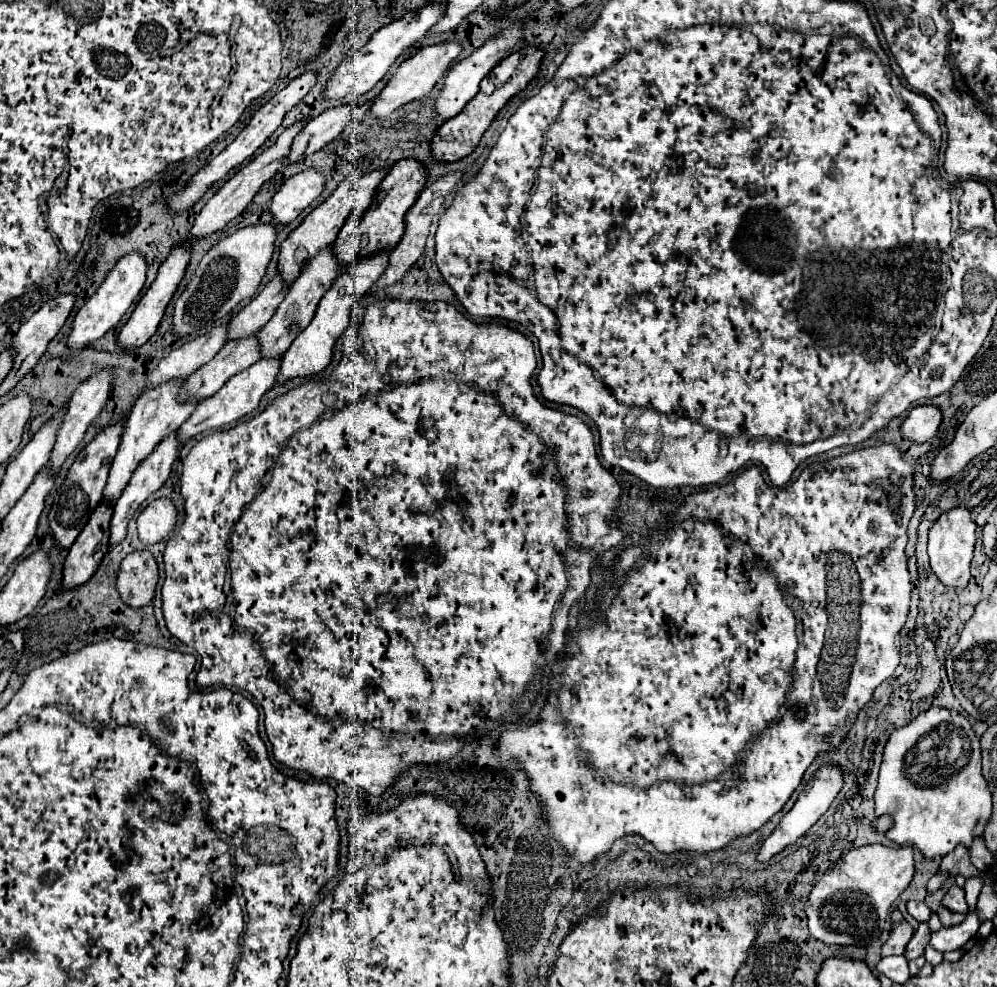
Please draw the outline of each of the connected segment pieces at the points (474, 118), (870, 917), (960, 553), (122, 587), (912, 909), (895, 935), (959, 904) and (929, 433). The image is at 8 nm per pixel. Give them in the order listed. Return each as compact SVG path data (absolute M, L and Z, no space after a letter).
M524 48L520 52L510 54L508 58L504 58L496 68L492 68L492 72L480 82L480 90L478 94L466 104L466 108L454 116L454 120L444 122L432 142L430 142L430 152L432 158L438 162L456 162L466 158L468 154L472 154L472 150L480 144L482 134L488 130L488 126L492 124L492 120L496 118L496 114L500 112L500 108L520 90L526 88L526 84L538 74L540 68L540 60L542 60L544 52L538 48Z
M868 844L852 848L836 862L836 866L826 870L810 892L810 900L806 902L810 934L816 940L838 946L872 944L880 938L892 904L904 888L908 888L912 874L914 852L910 846L890 848L882 844Z
M952 508L948 512L942 512L940 518L934 522L934 526L928 532L928 554L930 566L944 586L956 590L966 588L970 580L970 560L974 552L974 542L976 542L976 522L972 520L970 510Z
M134 552L122 560L116 590L130 608L144 608L152 602L158 582L158 566L150 552Z
M908 902L906 904L906 908L908 908L908 912L918 920L918 922L928 922L930 920L930 916L932 916L932 910L924 904L924 902Z
M906 920L898 922L890 932L888 942L882 946L882 956L890 956L890 954L898 954L900 956L900 954L904 954L906 944L910 942L912 934L914 934L914 930Z
M952 884L948 888L948 892L942 898L942 904L952 912L962 912L962 914L968 912L968 906L966 906L966 900L964 900L964 890L956 884Z
M922 404L912 408L908 418L902 422L902 434L904 438L910 438L912 442L928 442L942 422L942 410L934 404Z

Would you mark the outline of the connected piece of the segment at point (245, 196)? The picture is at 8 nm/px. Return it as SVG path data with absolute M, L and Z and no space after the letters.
M296 122L294 126L286 128L286 130L280 134L280 138L278 138L278 142L276 142L274 146L270 146L270 148L264 150L260 156L256 156L252 162L248 162L248 166L242 166L242 168L204 204L204 208L200 210L200 214L196 216L196 220L194 220L192 228L190 228L190 238L192 238L192 240L208 238L208 236L212 236L214 232L222 230L222 228L224 228L230 220L234 220L238 214L242 214L242 210L250 204L250 200L252 200L254 194L260 190L260 186L262 186L266 180L270 180L270 178L278 172L278 168L282 166L282 158L288 154L294 136L296 136L302 128L304 128L304 122Z

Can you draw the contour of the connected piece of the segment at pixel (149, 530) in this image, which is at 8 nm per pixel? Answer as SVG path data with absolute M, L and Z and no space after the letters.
M160 498L148 504L138 516L138 538L144 546L156 544L170 536L176 524L176 508L170 500Z

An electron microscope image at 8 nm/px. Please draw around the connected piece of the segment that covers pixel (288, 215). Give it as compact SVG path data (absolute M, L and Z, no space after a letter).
M304 170L282 184L282 188L274 194L268 214L272 216L272 226L282 230L286 224L296 220L296 216L312 204L314 198L324 190L324 176L316 170Z

